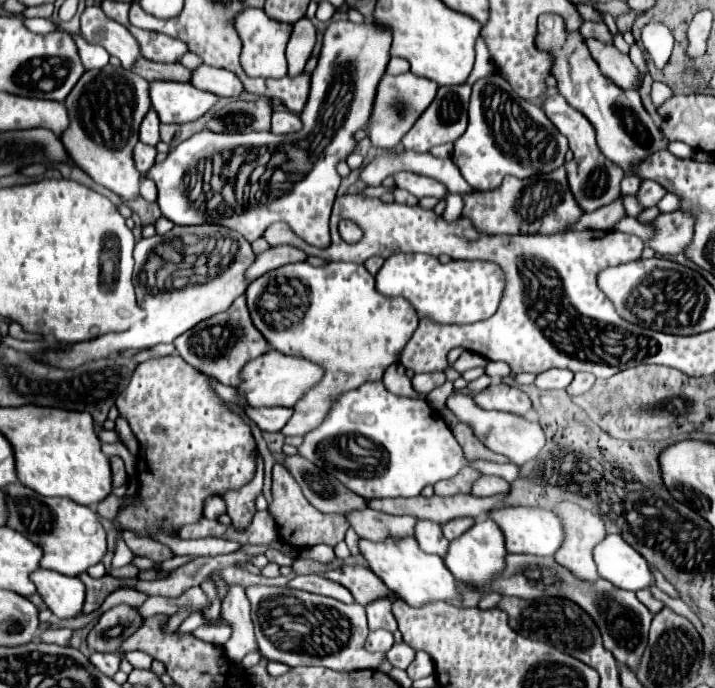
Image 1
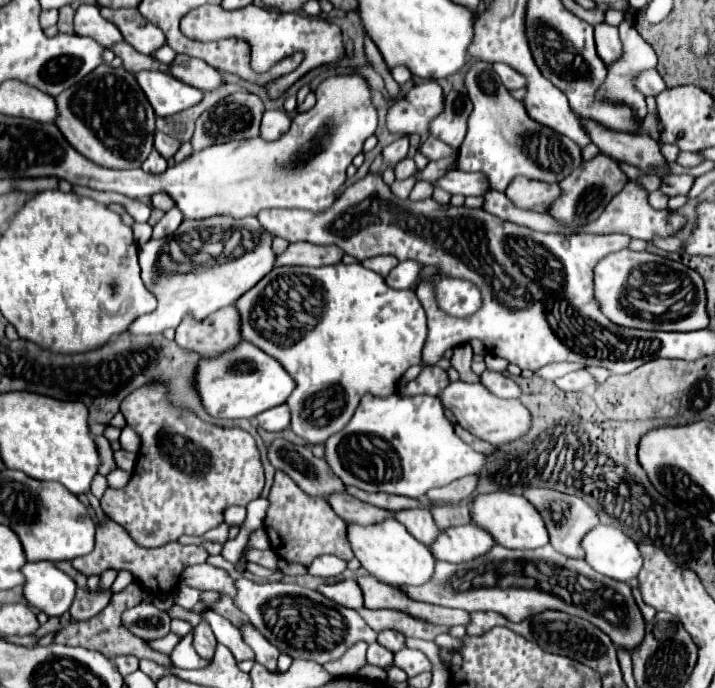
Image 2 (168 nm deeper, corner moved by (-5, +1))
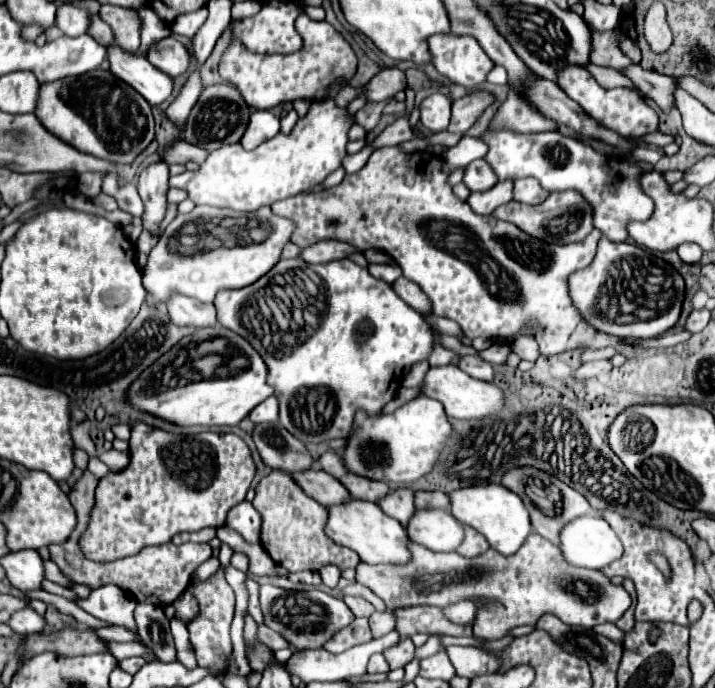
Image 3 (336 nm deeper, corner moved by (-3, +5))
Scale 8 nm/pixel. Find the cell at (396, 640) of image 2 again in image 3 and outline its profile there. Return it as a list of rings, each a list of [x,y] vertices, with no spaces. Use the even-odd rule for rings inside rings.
[[[402,638],[398,644],[386,648],[384,656],[386,656],[386,660],[388,660],[392,670],[394,668],[404,668],[414,656],[414,644],[412,644],[410,638]]]

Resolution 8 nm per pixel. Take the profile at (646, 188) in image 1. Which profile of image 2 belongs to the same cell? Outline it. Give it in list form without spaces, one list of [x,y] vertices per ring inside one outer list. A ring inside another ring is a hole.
[[[682,174],[682,176],[666,176],[662,178],[662,192],[668,196],[676,196],[676,194],[688,194],[692,188],[692,176]]]

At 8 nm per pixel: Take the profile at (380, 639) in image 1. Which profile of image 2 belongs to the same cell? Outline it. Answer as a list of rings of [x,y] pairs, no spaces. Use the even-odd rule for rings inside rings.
[[[374,642],[374,644],[370,644],[370,646],[368,646],[366,660],[368,660],[368,664],[372,664],[372,666],[386,668],[386,666],[390,666],[390,664],[394,662],[394,654],[392,654],[392,652],[388,652],[384,646],[380,646],[378,642]]]

